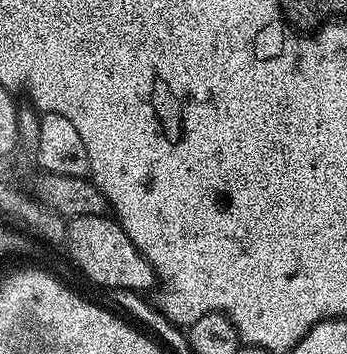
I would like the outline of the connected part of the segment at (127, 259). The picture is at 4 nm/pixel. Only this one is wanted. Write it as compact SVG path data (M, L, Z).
M80 216L69 219L66 227L65 249L70 249L70 258L78 265L78 270L90 282L98 286L107 286L112 292L137 291L147 292L156 283L156 275L152 264L128 240L122 225L113 217Z

